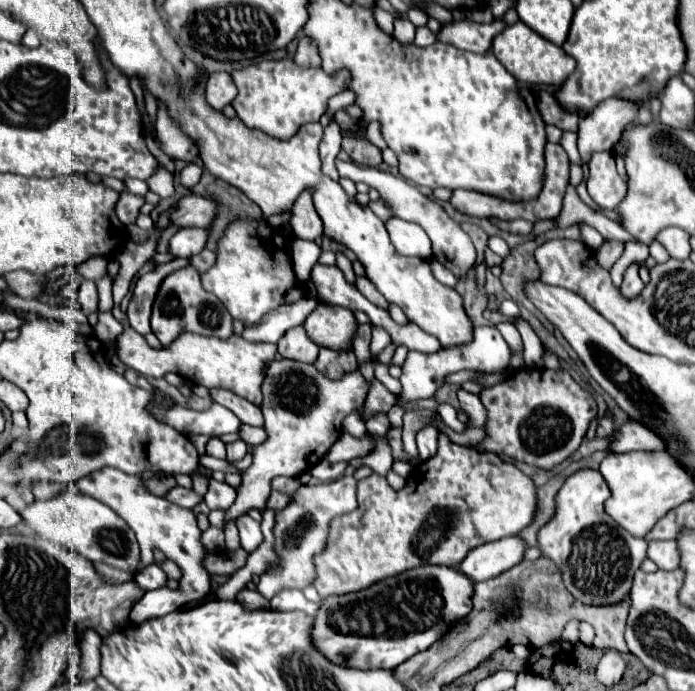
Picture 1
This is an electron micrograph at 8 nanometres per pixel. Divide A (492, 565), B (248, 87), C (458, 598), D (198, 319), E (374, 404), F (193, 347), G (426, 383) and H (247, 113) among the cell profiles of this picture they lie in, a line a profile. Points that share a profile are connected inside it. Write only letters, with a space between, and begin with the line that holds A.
A
B H
C
D
E
F
G

